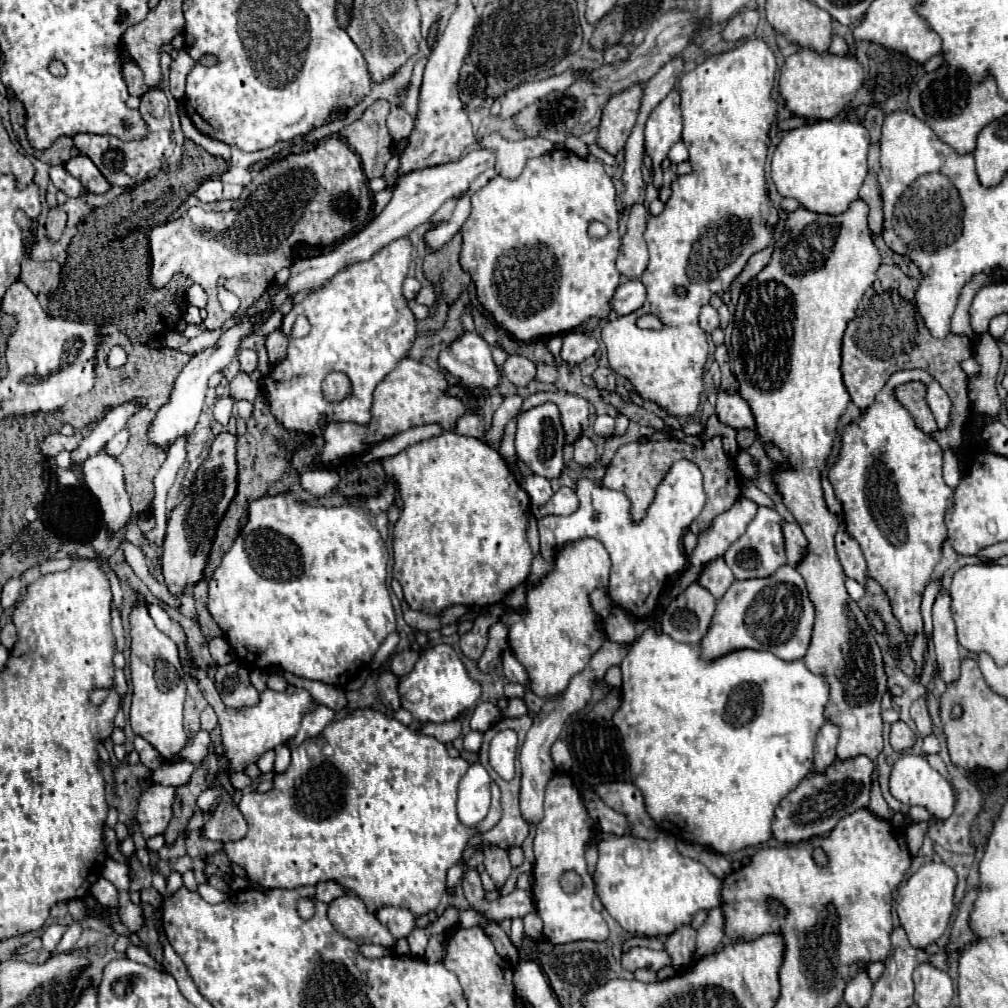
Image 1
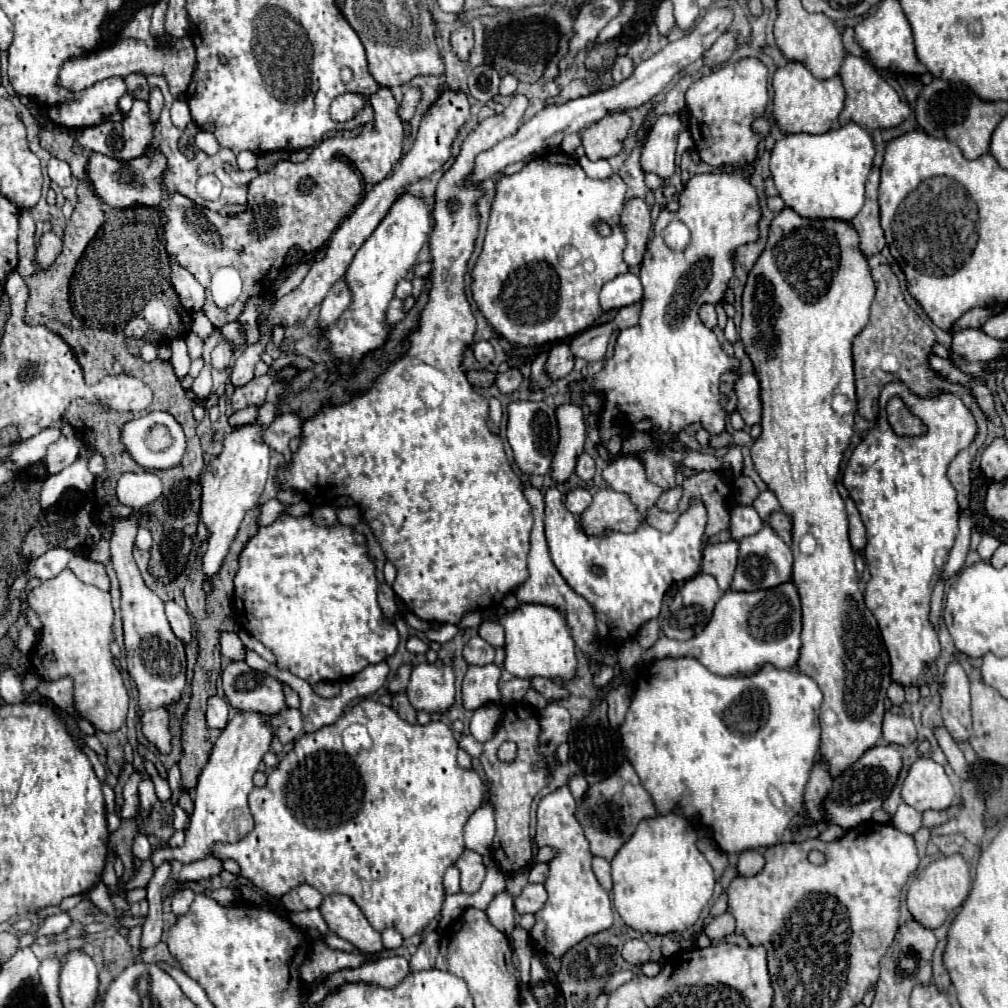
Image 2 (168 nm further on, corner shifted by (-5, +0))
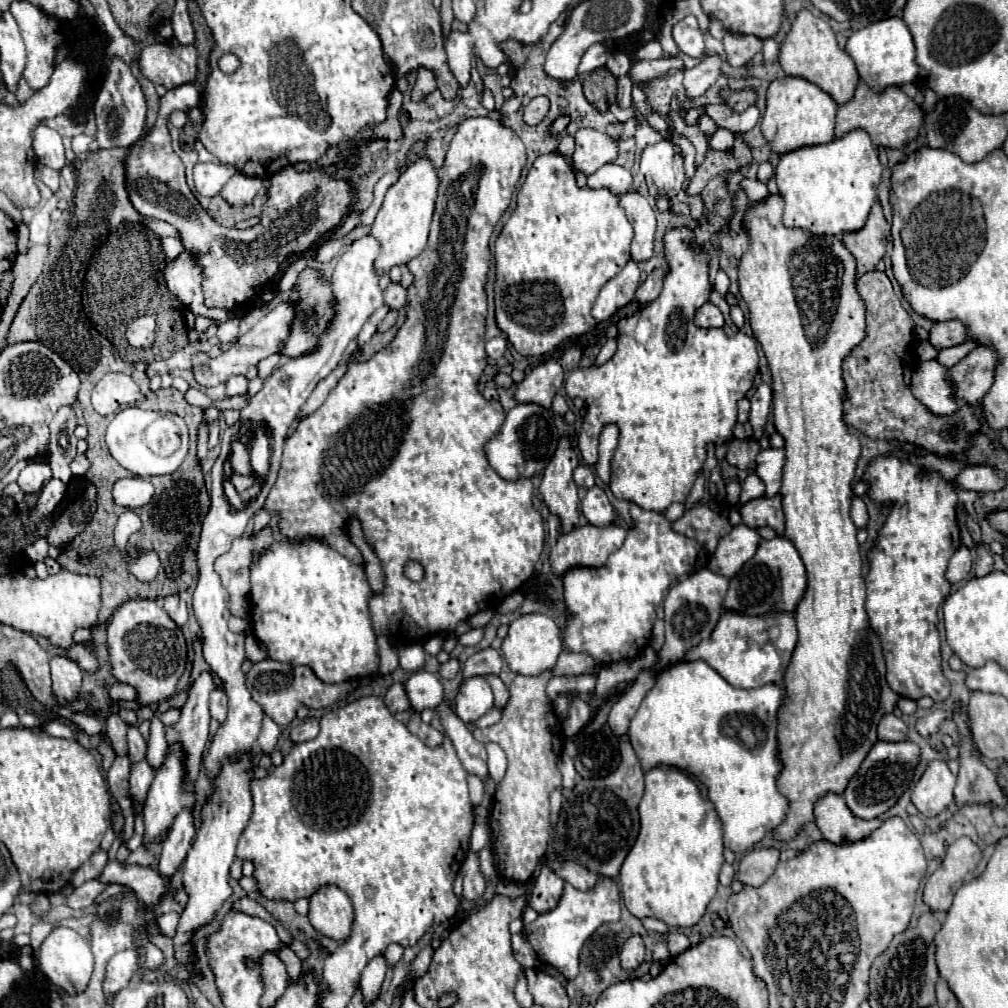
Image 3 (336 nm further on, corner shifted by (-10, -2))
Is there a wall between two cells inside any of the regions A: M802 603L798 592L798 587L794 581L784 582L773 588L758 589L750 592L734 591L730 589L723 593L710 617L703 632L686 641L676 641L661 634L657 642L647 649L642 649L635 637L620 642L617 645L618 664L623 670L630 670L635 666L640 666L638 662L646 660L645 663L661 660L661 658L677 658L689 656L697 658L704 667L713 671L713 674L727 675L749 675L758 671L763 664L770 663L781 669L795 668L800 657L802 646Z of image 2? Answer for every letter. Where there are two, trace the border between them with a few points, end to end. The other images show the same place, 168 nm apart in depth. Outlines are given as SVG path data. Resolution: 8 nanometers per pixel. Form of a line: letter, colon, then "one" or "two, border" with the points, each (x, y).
A: one

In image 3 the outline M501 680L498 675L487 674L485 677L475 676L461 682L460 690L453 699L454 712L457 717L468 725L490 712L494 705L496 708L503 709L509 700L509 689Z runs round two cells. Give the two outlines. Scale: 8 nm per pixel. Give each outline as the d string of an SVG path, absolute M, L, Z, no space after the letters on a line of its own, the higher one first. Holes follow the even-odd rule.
M487 674L485 680L493 689L495 707L503 709L509 700L509 689L498 675Z
M475 676L461 682L460 690L453 699L454 712L466 725L490 712L494 706L493 689L484 676Z

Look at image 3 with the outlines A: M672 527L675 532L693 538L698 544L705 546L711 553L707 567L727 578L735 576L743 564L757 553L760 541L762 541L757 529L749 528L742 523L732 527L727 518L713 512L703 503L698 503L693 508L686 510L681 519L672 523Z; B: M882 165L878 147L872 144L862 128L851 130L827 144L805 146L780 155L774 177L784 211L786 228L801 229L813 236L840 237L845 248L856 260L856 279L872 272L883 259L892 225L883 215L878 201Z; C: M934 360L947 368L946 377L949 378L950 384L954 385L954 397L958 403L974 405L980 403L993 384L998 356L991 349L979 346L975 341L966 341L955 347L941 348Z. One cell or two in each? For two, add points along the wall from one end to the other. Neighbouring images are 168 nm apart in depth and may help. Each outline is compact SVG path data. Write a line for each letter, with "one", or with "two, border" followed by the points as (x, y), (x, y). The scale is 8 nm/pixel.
A: two, border (732, 527), (717, 543), (711, 554)
B: two, border (877, 201), (871, 206), (865, 222), (857, 231), (842, 233), (839, 236)
C: two, border (977, 344), (962, 357), (947, 369)

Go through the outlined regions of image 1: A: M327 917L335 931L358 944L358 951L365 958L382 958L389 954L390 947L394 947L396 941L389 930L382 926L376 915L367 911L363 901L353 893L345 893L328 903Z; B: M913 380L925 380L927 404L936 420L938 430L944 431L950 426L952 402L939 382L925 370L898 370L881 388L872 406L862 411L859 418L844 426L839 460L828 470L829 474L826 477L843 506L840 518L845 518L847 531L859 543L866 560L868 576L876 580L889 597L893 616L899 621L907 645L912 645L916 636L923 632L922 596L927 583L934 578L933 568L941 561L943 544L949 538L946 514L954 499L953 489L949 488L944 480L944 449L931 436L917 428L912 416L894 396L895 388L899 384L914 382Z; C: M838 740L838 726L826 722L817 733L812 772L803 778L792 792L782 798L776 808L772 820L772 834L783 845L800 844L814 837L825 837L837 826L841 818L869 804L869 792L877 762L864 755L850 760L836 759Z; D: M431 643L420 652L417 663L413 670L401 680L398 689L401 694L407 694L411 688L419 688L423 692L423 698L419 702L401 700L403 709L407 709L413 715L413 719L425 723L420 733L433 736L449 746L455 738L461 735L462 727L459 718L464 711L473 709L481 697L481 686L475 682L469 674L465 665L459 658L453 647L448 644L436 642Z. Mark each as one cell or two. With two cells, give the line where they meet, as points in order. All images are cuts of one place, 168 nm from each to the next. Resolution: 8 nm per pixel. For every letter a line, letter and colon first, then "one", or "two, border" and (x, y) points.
A: two, border (359, 946), (361, 944), (377, 944), (384, 946), (388, 950)
B: one
C: two, border (836, 759), (823, 772), (812, 772)
D: two, border (458, 718), (454, 717), (446, 721), (429, 721), (425, 723)

